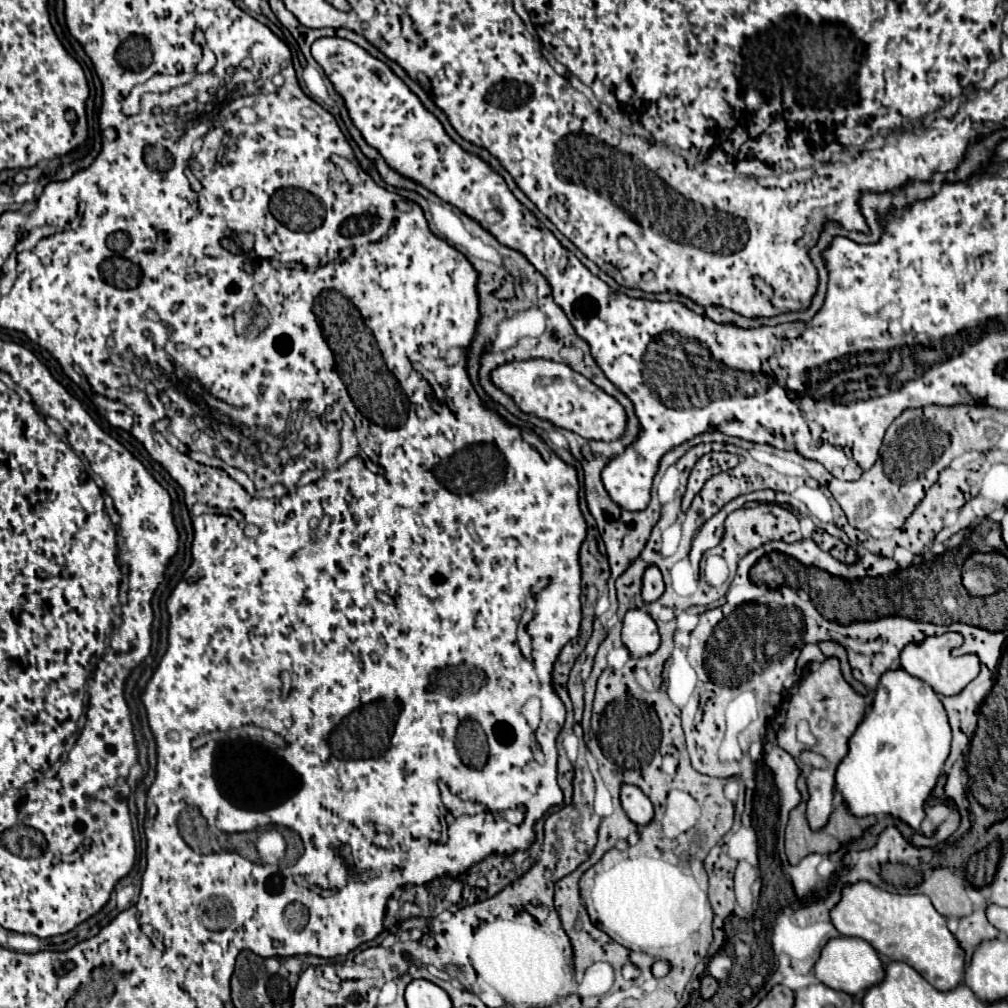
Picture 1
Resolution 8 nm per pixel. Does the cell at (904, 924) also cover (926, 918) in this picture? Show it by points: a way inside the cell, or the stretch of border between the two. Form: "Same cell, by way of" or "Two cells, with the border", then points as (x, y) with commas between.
Same cell, by way of (914, 914)

